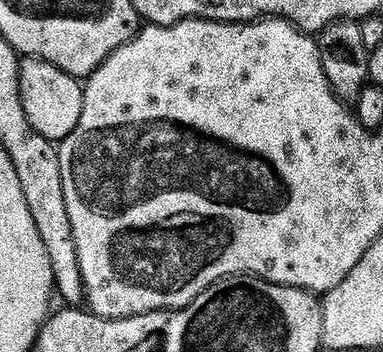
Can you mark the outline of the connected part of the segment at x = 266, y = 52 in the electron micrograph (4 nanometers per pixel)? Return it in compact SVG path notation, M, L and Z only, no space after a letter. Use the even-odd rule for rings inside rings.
M267 16L267 17L266 17L266 18L265 18L265 19L254 19L254 20L251 20L251 21L250 21L250 22L249 22L249 23L239 23L239 22L238 22L238 21L210 21L210 20L207 20L207 19L183 19L183 20L181 20L181 21L176 21L176 22L173 22L173 23L167 23L167 24L165 24L165 25L154 25L154 24L151 24L151 23L150 23L150 24L147 24L147 25L146 25L146 26L145 26L145 27L146 27L146 28L147 28L147 29L142 29L142 30L140 30L140 31L139 31L139 33L138 33L138 34L136 34L136 35L135 35L135 37L134 37L134 38L132 38L132 39L131 39L131 41L126 41L126 42L124 42L124 43L123 43L123 45L122 45L122 46L120 46L120 47L119 47L119 49L118 49L118 50L116 50L116 51L115 51L115 53L114 53L114 54L112 54L112 55L111 55L111 57L110 57L110 58L108 58L108 59L107 59L107 61L106 61L106 62L104 62L104 63L103 63L103 65L102 65L102 66L100 66L100 67L99 67L99 69L98 69L98 70L96 70L96 71L95 71L95 73L94 73L94 74L92 74L92 75L91 75L91 77L90 77L90 78L88 78L88 79L87 79L87 81L86 81L86 83L85 83L85 81L84 81L84 88L83 88L83 90L82 90L82 104L81 104L81 106L80 106L80 112L79 112L79 113L78 113L78 114L77 114L77 117L76 117L76 120L75 120L75 122L74 122L74 124L73 124L73 126L72 126L72 128L71 128L71 129L70 129L70 130L69 130L69 132L67 132L67 133L66 133L66 134L65 134L65 136L63 136L63 137L62 137L62 138L61 138L61 141L60 141L60 144L62 144L62 146L60 146L60 147L59 147L59 149L58 149L58 146L57 146L57 149L56 149L56 164L57 164L57 166L58 166L58 175L59 175L59 177L61 177L61 178L62 178L62 194L63 194L63 195L64 195L64 199L65 199L65 200L66 200L66 214L67 214L67 215L68 215L68 216L69 216L69 217L70 217L70 231L71 231L71 239L72 239L72 240L74 240L74 251L75 251L75 253L76 253L76 255L77 255L77 256L78 256L78 276L79 276L79 278L80 278L80 285L81 285L81 288L83 288L83 287L84 287L84 288L86 288L86 297L87 297L87 299L88 299L88 300L90 300L90 305L89 305L89 308L90 308L90 309L91 309L91 310L94 310L94 311L97 311L97 312L98 312L98 313L99 313L99 314L102 314L102 315L110 315L110 314L113 314L113 313L114 313L114 312L115 312L115 311L122 311L122 310L125 310L125 309L122 309L122 308L124 308L124 307L125 307L125 305L134 305L134 306L130 306L130 307L142 307L142 306L145 306L145 305L146 305L146 304L147 304L147 303L150 303L150 302L146 302L146 303L145 303L145 301L150 301L150 300L152 300L152 299L153 299L153 297L154 297L154 296L156 296L156 295L157 295L157 293L166 293L166 294L165 294L165 295L170 295L170 294L173 294L173 293L174 293L174 292L175 292L175 291L177 291L177 290L179 290L179 289L181 289L181 288L182 288L182 286L184 286L184 285L186 285L186 284L187 284L187 283L188 283L188 282L189 282L189 281L192 281L192 280L194 280L194 278L195 278L195 277L197 277L197 276L198 276L198 274L199 274L199 273L201 273L201 272L203 272L203 271L206 271L206 270L209 270L209 269L210 269L210 268L211 268L211 266L210 266L210 264L212 264L212 263L213 263L213 261L214 261L214 260L216 260L216 259L217 259L217 257L222 257L222 256L224 256L224 255L225 255L225 253L226 253L226 257L227 257L227 259L228 259L228 260L230 260L230 261L238 261L238 265L237 265L237 268L238 268L238 269L239 269L239 270L242 270L242 271L245 271L245 272L248 272L248 273L253 273L253 274L254 274L254 276L255 276L255 277L262 277L262 278L264 278L264 280L266 280L266 281L271 281L271 282L272 282L272 283L276 283L276 284L277 284L277 285L287 285L287 286L288 286L288 287L296 287L296 288L297 288L297 289L305 289L305 290L307 290L307 291L319 291L319 290L318 290L318 289L322 289L322 290L321 290L321 291L326 291L326 290L329 290L329 289L330 289L330 288L331 288L331 286L333 286L333 285L334 285L334 284L335 284L335 282L337 282L337 281L338 281L338 280L339 280L339 278L341 278L341 277L342 277L342 275L341 275L341 274L340 274L340 272L339 272L339 271L338 271L338 269L342 269L342 261L346 261L346 257L350 257L350 253L354 253L354 249L358 249L358 237L350 237L350 229L342 229L342 153L350 153L350 137L354 137L354 133L358 133L358 129L336 129L336 125L350 125L350 120L351 120L351 119L352 119L352 118L353 118L353 117L354 117L354 116L355 116L355 114L354 114L354 113L353 113L353 112L351 112L351 110L346 110L346 109L345 109L345 107L344 107L344 106L342 106L342 101L341 101L341 99L340 99L340 98L338 98L338 97L337 97L337 95L336 95L336 94L334 94L334 91L336 91L336 89L335 89L335 86L334 86L334 85L333 85L333 84L331 84L331 81L330 81L330 80L329 80L329 78L327 78L327 77L326 77L326 68L327 68L327 66L326 66L326 65L324 65L324 64L323 64L323 54L322 54L322 53L321 53L321 52L320 52L320 50L319 50L319 42L318 42L318 41L317 41L317 40L315 40L315 38L314 38L314 37L313 37L313 36L312 36L312 38L310 38L310 36L311 36L311 34L310 34L310 33L309 33L309 32L306 32L306 31L303 31L303 30L301 30L301 29L299 29L299 28L298 28L298 26L297 26L297 25L294 25L294 24L293 24L293 23L291 23L291 22L290 22L290 21L283 21L283 20L282 20L282 18L280 18L280 17L269 17L269 16Z

